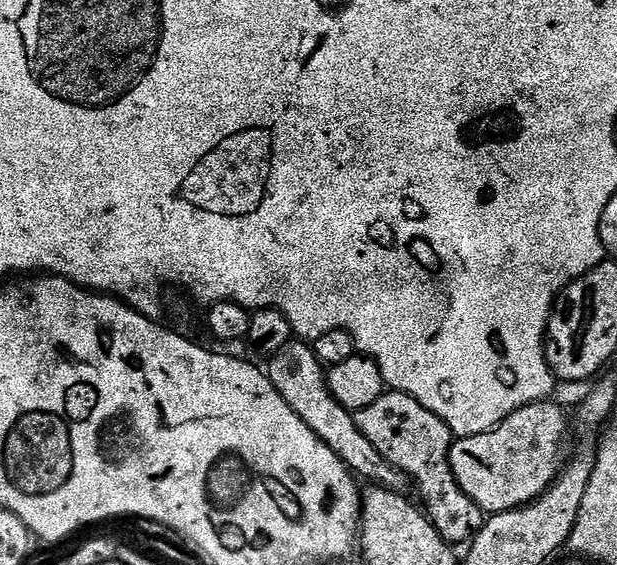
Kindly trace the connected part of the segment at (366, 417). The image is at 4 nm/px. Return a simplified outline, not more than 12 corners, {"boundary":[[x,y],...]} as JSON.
{"boundary":[[411,395],[356,410],[363,435],[417,485],[439,535],[468,543],[487,515],[460,489],[455,434]]}

